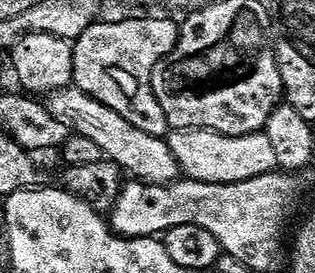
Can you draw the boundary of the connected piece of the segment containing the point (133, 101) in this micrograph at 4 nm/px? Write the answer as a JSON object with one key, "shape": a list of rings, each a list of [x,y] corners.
{"shape":[[[116,20],[113,24],[93,22],[72,44],[72,84],[90,94],[90,98],[102,102],[102,106],[110,106],[114,114],[122,114],[130,126],[138,126],[138,130],[145,134],[167,137],[170,129],[166,110],[162,110],[162,106],[158,106],[158,98],[154,98],[152,75],[158,62],[162,62],[172,53],[174,46],[178,46],[179,37],[180,24],[172,20]]]}

